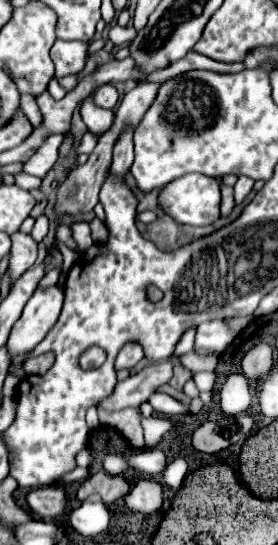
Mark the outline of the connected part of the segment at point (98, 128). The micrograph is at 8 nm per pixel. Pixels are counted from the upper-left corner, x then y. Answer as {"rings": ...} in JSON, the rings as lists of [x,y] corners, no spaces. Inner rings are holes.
{"rings":[[[88,97],[86,101],[82,103],[82,119],[88,127],[88,131],[96,137],[102,137],[110,127],[112,127],[112,117],[114,117],[114,111],[108,111],[108,109],[100,109],[94,105],[94,98]]]}

